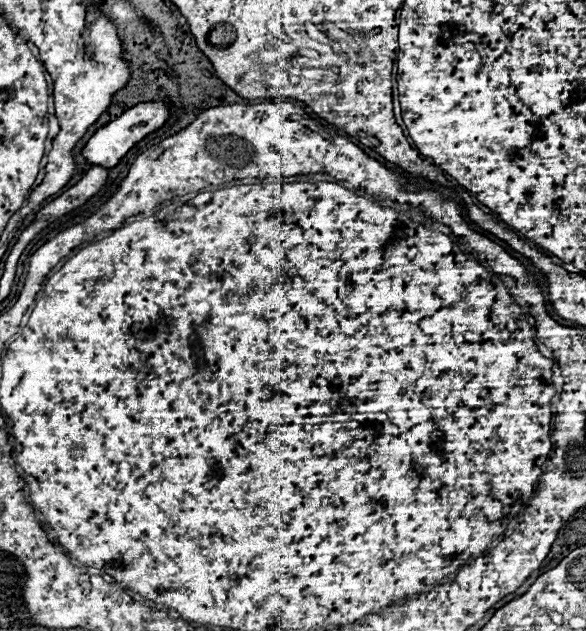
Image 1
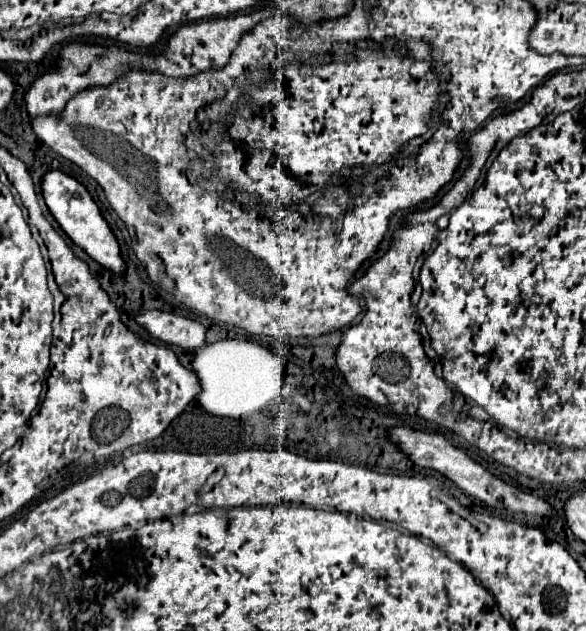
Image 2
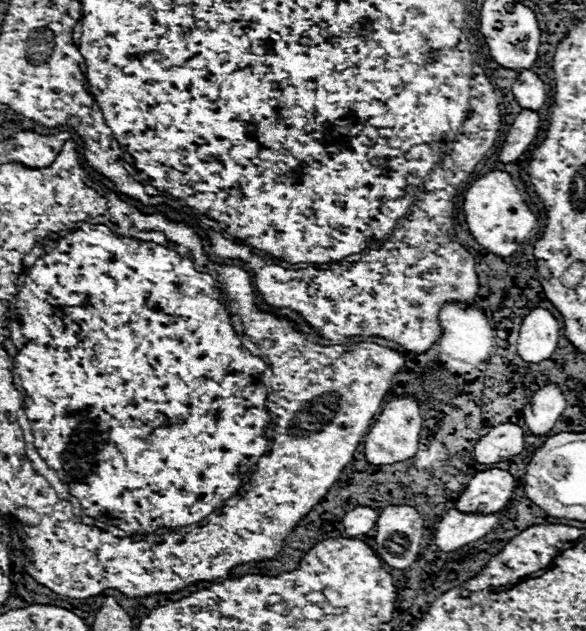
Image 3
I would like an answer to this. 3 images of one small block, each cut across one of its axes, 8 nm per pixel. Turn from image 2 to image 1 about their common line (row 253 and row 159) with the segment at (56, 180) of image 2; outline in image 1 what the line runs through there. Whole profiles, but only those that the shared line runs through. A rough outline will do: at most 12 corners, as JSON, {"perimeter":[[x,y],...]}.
{"perimeter":[[142,102],[104,124],[84,146],[112,168],[168,120],[166,102]]}

